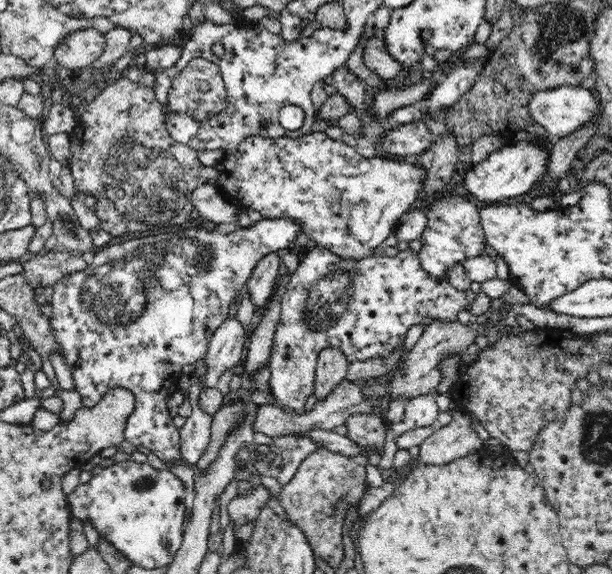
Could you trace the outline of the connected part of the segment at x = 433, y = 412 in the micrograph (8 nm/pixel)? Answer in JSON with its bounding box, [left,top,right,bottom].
[377,393,440,470]

